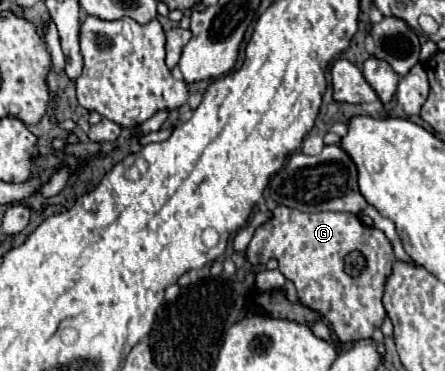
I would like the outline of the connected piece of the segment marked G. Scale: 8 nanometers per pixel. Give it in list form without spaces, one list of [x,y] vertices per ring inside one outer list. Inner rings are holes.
[[[277,205],[271,211],[271,219],[255,229],[245,257],[255,267],[277,259],[285,279],[295,283],[301,303],[317,309],[341,345],[371,339],[375,327],[383,325],[381,295],[385,277],[395,263],[393,247],[379,229],[363,225],[353,213],[303,213]],[[353,251],[365,257],[365,269],[357,275],[345,273],[345,257]]]

